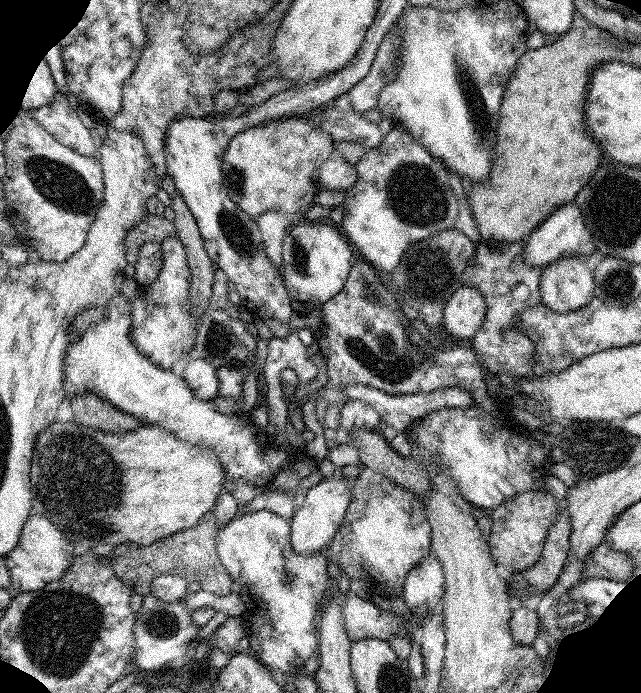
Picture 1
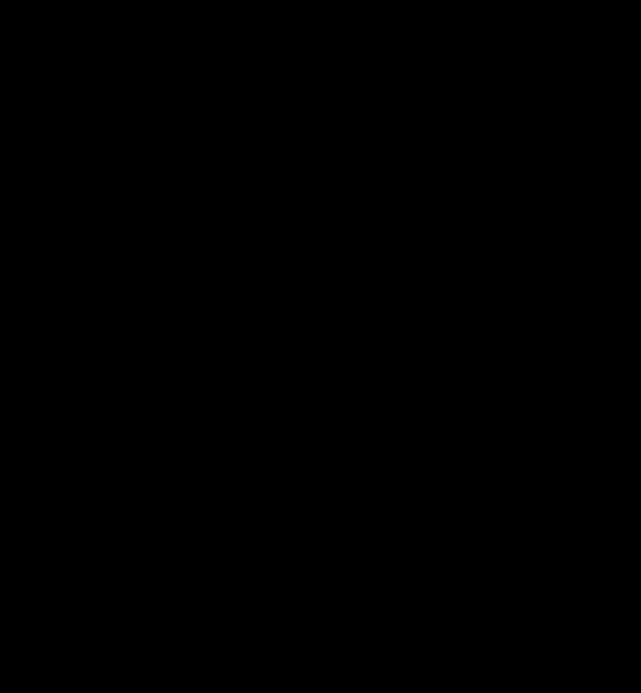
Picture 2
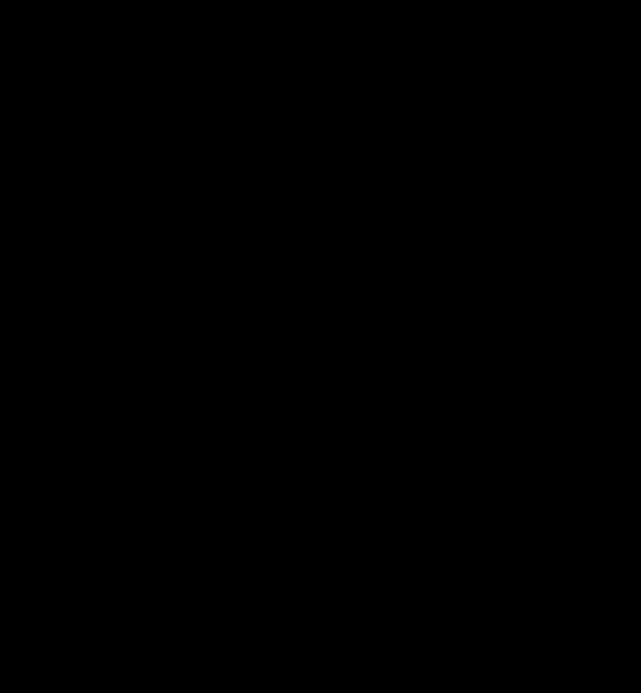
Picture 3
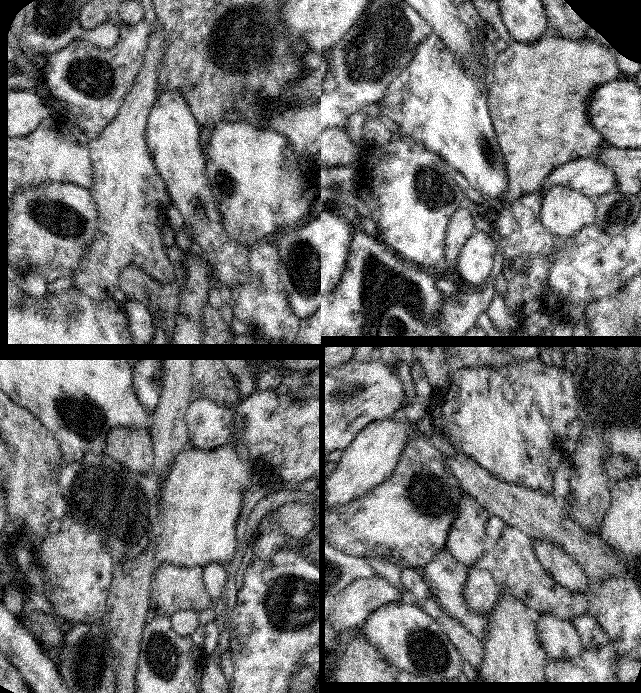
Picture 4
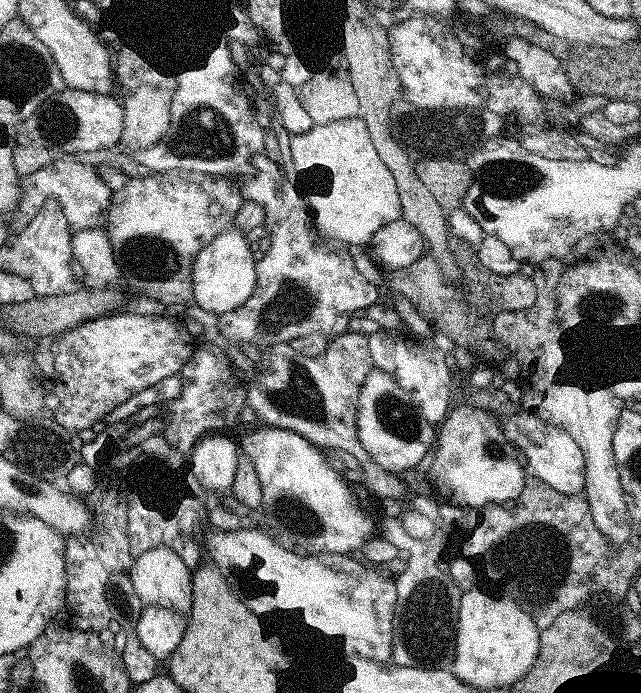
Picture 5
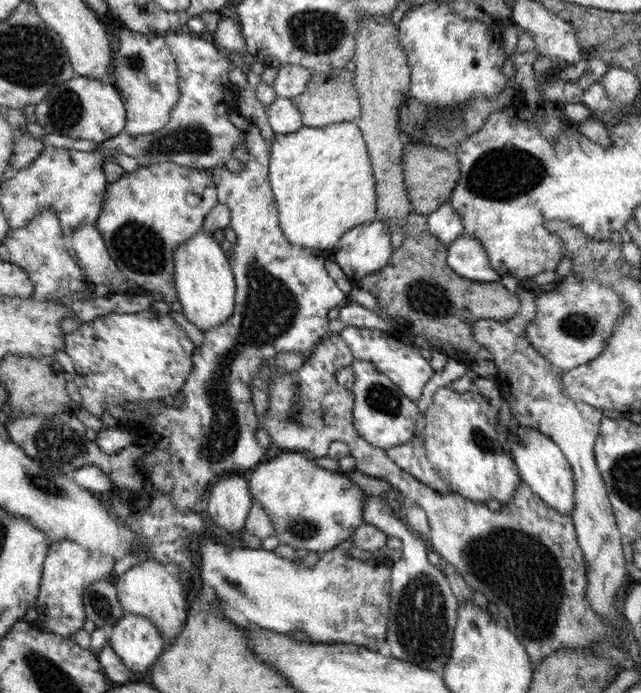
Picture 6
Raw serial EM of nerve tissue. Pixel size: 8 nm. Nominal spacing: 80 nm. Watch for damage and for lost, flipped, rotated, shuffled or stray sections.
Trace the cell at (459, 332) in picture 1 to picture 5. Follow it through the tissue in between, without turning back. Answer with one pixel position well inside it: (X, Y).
(215, 460)

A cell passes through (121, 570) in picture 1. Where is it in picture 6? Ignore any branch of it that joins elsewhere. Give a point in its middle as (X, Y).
(329, 100)

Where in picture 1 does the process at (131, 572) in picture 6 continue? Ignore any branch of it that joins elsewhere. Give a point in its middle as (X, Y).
(564, 285)

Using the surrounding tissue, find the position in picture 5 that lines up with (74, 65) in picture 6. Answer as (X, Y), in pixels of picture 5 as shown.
(63, 78)

